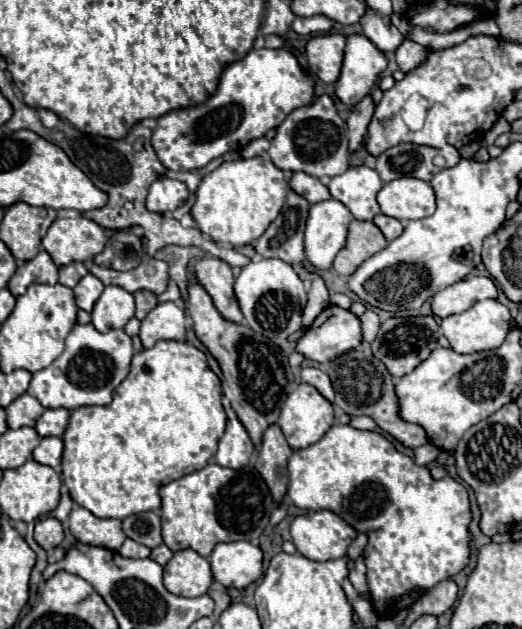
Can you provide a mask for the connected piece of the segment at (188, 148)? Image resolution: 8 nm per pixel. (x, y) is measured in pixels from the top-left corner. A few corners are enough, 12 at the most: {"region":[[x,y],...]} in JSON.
{"region":[[287,49],[223,67],[201,105],[157,119],[169,171],[243,151],[315,95]]}

